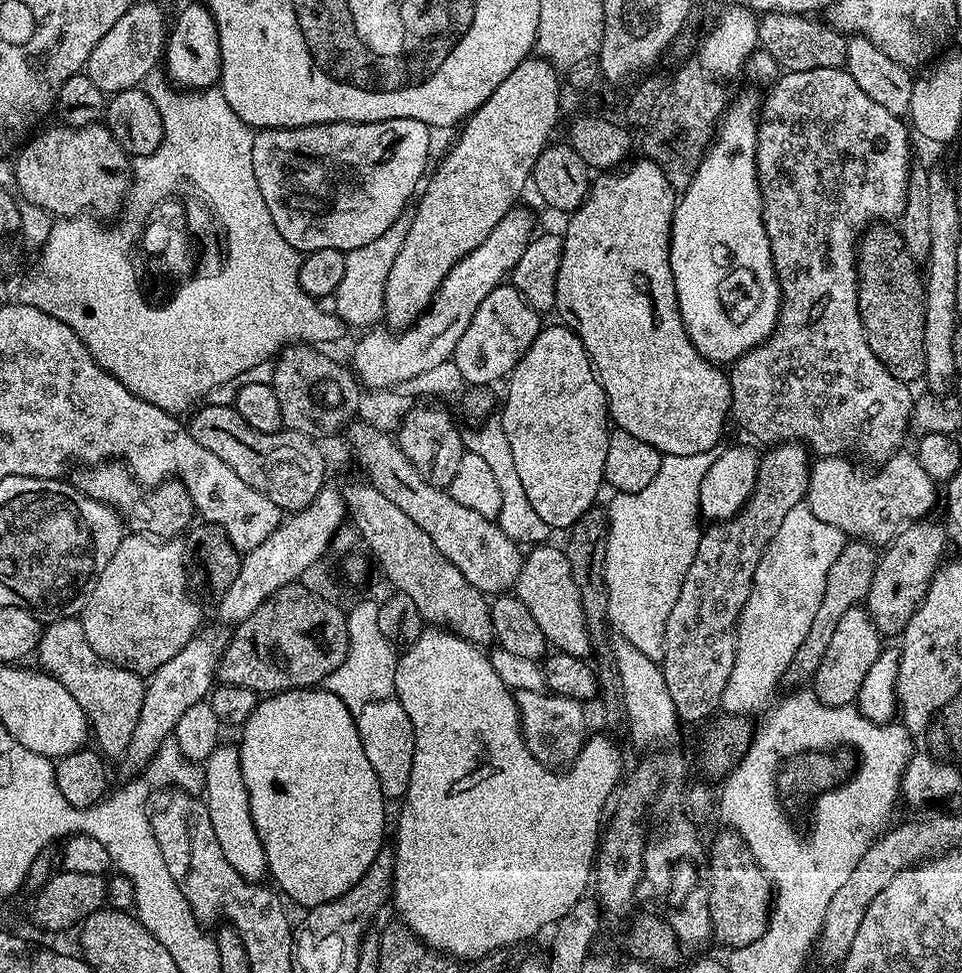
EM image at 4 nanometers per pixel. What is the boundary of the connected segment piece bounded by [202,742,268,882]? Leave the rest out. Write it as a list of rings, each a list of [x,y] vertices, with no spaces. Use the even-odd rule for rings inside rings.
[[[221,743],[208,755],[204,765],[203,799],[210,810],[210,822],[214,822],[214,835],[218,837],[218,846],[222,846],[222,854],[226,854],[226,862],[242,874],[244,880],[257,882],[265,879],[268,863],[262,842],[258,838],[258,830],[254,826],[254,818],[250,814],[250,798],[246,790],[246,782],[242,782],[242,766],[240,765],[240,749],[235,743]]]

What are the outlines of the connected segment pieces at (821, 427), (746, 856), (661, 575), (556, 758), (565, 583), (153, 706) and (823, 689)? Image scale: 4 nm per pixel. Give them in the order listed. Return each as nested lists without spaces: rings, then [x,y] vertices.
[[[844,68],[784,72],[769,88],[772,89],[769,90],[768,97],[762,100],[756,125],[756,177],[760,183],[760,212],[764,216],[766,234],[770,238],[772,265],[780,283],[780,316],[776,319],[776,328],[767,341],[756,348],[748,349],[731,365],[730,416],[734,424],[736,420],[738,427],[745,428],[754,439],[761,440],[764,446],[776,446],[781,442],[803,442],[817,457],[839,456],[856,451],[864,456],[873,456],[876,462],[880,462],[903,445],[900,443],[904,440],[904,434],[909,431],[914,392],[908,389],[911,387],[905,381],[894,378],[894,374],[890,374],[890,370],[886,370],[886,366],[882,366],[878,358],[874,358],[874,350],[870,350],[866,342],[856,293],[856,253],[858,241],[865,228],[877,222],[895,221],[904,211],[908,170],[914,162],[914,158],[911,158],[912,150],[908,146],[910,128],[901,117],[890,114],[886,106],[874,102],[874,98],[870,98],[870,94],[866,94],[866,90],[862,90],[862,86],[858,86],[858,82],[854,82],[852,75]]]
[[[720,836],[710,844],[710,883],[707,885],[707,910],[712,919],[715,943],[735,950],[760,940],[768,929],[768,917],[774,904],[774,889],[766,873],[756,864],[755,858],[741,836]]]
[[[712,452],[664,456],[658,466],[658,474],[654,474],[650,486],[637,492],[613,495],[611,497],[613,500],[609,502],[608,508],[606,507],[608,541],[604,581],[608,591],[608,622],[615,635],[626,638],[631,644],[638,646],[642,654],[657,662],[663,661],[664,658],[666,618],[670,618],[670,610],[674,610],[674,602],[678,602],[678,590],[698,550],[702,531],[700,487],[702,478],[706,478],[706,470],[710,470],[713,459]]]
[[[522,690],[515,693],[516,705],[520,711],[520,733],[524,735],[526,746],[538,762],[553,770],[567,769],[576,760],[586,743],[588,724],[584,721],[585,705],[578,700],[545,690]]]
[[[552,542],[535,545],[532,553],[524,556],[520,573],[516,579],[514,595],[526,602],[526,610],[534,617],[534,622],[546,634],[549,645],[555,651],[565,652],[571,656],[587,657],[594,644],[594,637],[586,630],[586,618],[582,614],[582,598],[570,570],[563,547],[555,548]]]
[[[204,635],[193,636],[178,654],[174,654],[174,658],[170,658],[170,662],[166,662],[166,666],[152,673],[147,681],[142,698],[142,714],[138,714],[138,726],[134,726],[134,734],[119,761],[121,781],[127,782],[139,777],[156,757],[162,742],[175,733],[178,718],[182,718],[182,714],[186,714],[190,706],[201,703],[211,693],[218,676],[220,656],[224,652],[226,640],[223,635]]]
[[[857,606],[846,610],[845,616],[834,630],[834,638],[830,638],[830,647],[827,648],[814,677],[816,696],[820,699],[817,701],[821,705],[846,708],[859,701],[866,674],[873,672],[881,659],[880,640],[882,641],[882,633],[874,626],[867,607]]]

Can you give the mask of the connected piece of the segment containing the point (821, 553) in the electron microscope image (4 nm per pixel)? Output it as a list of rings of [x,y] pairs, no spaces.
[[[807,503],[794,506],[794,510],[786,514],[782,526],[778,526],[778,534],[774,534],[758,562],[752,593],[742,610],[740,623],[736,625],[734,670],[730,670],[730,682],[726,682],[726,690],[722,694],[722,706],[727,713],[753,714],[771,702],[776,687],[784,680],[784,671],[786,666],[790,666],[790,658],[794,658],[798,646],[810,631],[810,624],[814,622],[814,614],[818,611],[818,602],[822,602],[830,554],[842,551],[845,543],[844,533],[830,526],[830,522],[814,518]]]

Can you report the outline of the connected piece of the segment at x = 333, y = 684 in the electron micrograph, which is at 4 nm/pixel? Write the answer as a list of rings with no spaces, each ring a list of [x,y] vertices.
[[[375,599],[362,600],[352,609],[347,609],[348,653],[342,666],[338,666],[338,670],[334,670],[334,674],[330,674],[326,681],[328,691],[342,698],[342,702],[346,702],[346,706],[351,708],[353,713],[360,712],[362,706],[375,700],[389,699],[396,691],[398,652],[378,627],[379,609],[379,603]]]

